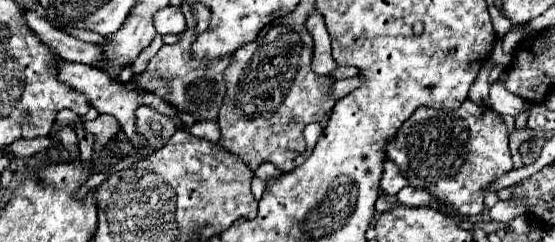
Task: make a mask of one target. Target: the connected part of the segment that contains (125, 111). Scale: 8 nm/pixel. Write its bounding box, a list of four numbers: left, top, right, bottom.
[55,58,179,144]

